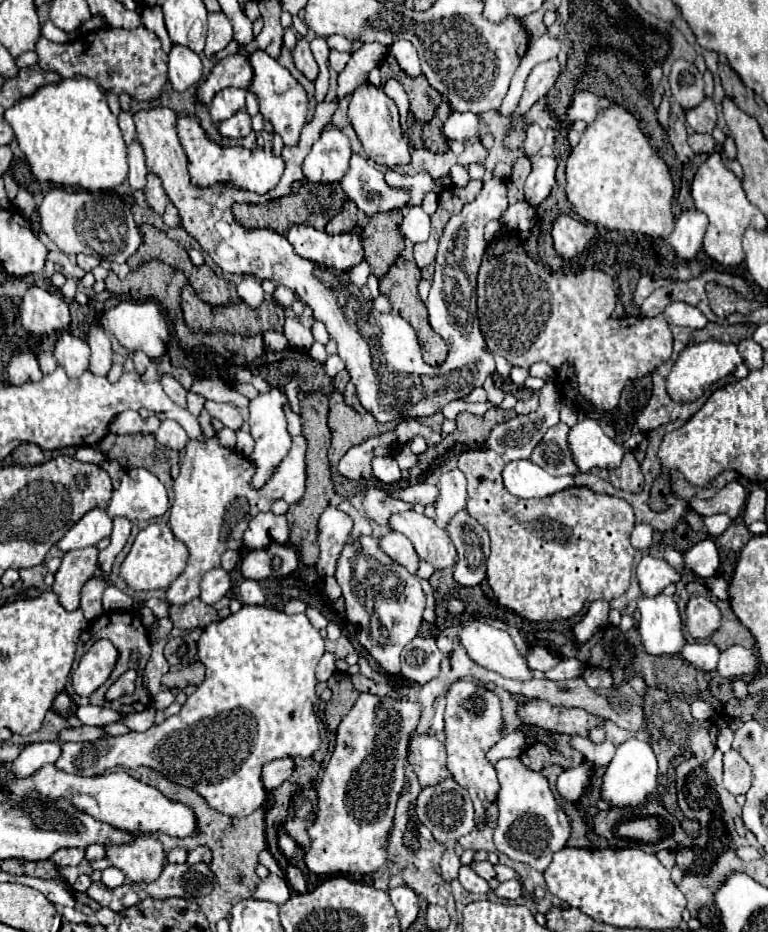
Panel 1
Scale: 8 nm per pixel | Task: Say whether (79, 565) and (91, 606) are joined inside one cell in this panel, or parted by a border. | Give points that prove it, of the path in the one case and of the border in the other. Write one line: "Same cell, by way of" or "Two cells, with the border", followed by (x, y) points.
Two cells, with the border (80, 607), (80, 593), (83, 589), (83, 586), (85, 585), (85, 582), (94, 577), (103, 577), (104, 579), (107, 579)

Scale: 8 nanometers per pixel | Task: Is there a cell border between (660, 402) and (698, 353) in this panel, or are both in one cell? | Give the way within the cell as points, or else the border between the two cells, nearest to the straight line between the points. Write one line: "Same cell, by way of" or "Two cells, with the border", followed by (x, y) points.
Two cells, with the border (686, 345), (686, 348), (679, 354), (667, 376), (667, 394), (675, 402), (684, 403), (694, 402), (705, 397)

